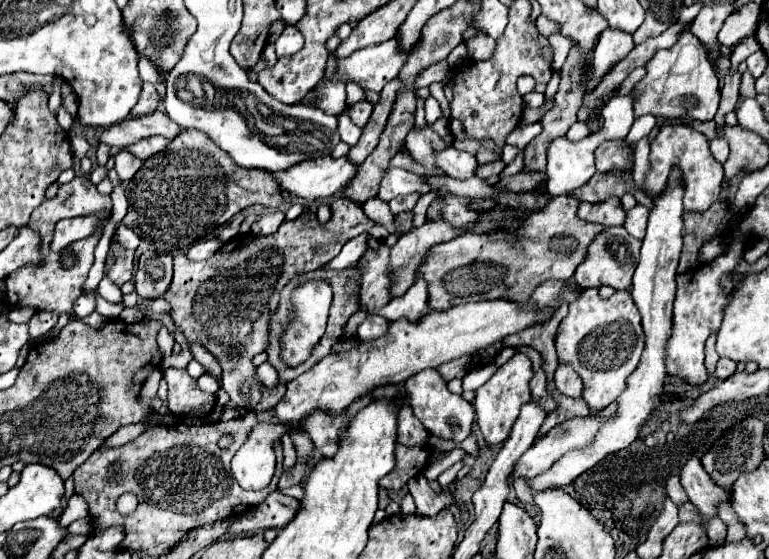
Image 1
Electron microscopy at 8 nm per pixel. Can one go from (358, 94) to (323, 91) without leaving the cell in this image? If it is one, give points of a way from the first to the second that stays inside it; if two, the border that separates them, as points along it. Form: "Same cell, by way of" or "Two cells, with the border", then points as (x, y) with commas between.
Two cells, with the border (346, 83), (345, 89), (347, 90), (347, 106)

